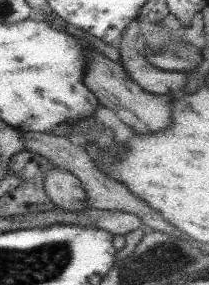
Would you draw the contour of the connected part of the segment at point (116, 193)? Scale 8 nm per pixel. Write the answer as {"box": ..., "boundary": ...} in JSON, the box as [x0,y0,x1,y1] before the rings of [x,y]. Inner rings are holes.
{"box":[21,131,175,235],"boundary":[[[21,131],[21,135],[27,151],[45,157],[53,166],[67,170],[80,180],[83,189],[85,189],[85,208],[123,211],[137,216],[141,220],[142,225],[149,231],[161,231],[161,233],[165,232],[169,235],[175,231],[173,226],[169,225],[169,222],[163,220],[163,217],[157,210],[147,206],[143,200],[137,198],[133,192],[129,191],[129,188],[125,188],[123,184],[103,174],[101,170],[97,170],[94,161],[82,147],[73,145],[65,137],[45,132]]]}

